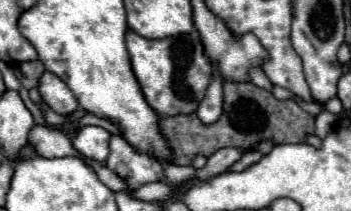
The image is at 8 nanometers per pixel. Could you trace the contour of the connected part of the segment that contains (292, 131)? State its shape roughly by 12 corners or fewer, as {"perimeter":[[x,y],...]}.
{"perimeter":[[225,80],[215,126],[161,118],[177,166],[223,146],[303,142],[315,118],[251,82]]}

